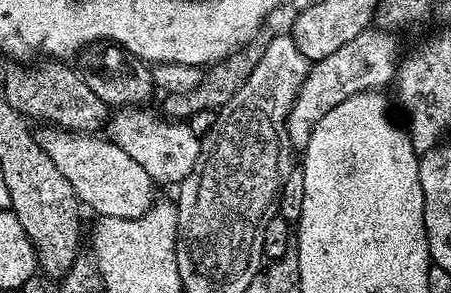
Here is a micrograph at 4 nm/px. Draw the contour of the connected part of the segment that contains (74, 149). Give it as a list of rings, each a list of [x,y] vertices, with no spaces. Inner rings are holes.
[[[54,124],[47,127],[43,134],[37,135],[38,142],[44,148],[44,152],[52,156],[52,164],[60,168],[64,180],[72,184],[83,207],[91,206],[96,212],[95,215],[103,218],[143,218],[147,214],[156,201],[156,183],[148,176],[148,172],[144,172],[144,168],[140,168],[140,164],[136,164],[136,160],[132,160],[132,156],[128,156],[128,152],[124,152],[124,148],[120,148],[115,142],[110,141],[109,137],[98,132],[64,130]]]

